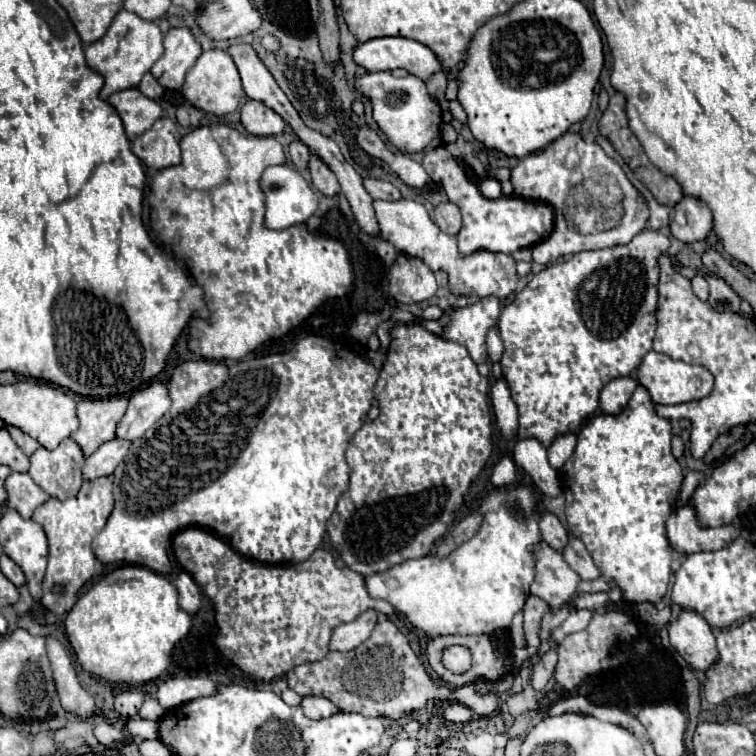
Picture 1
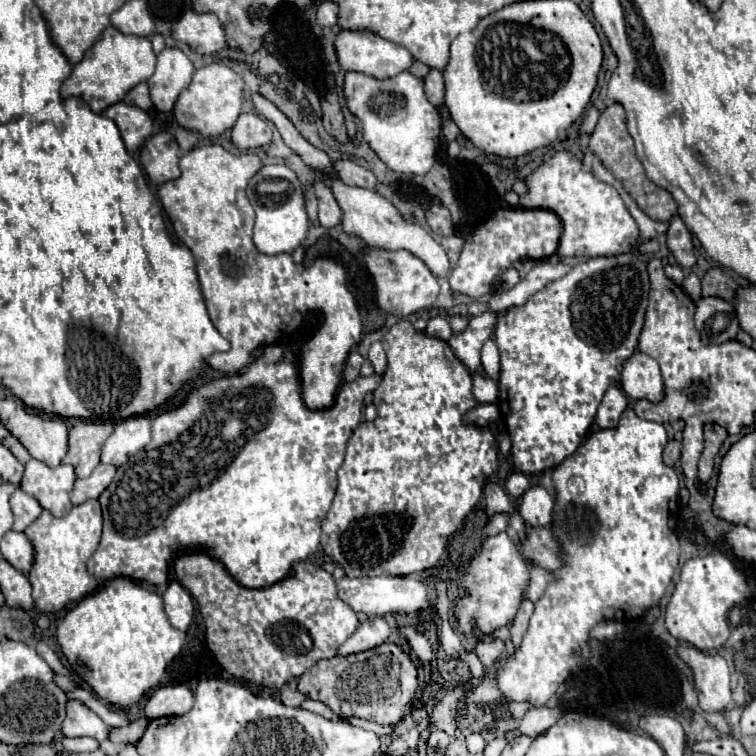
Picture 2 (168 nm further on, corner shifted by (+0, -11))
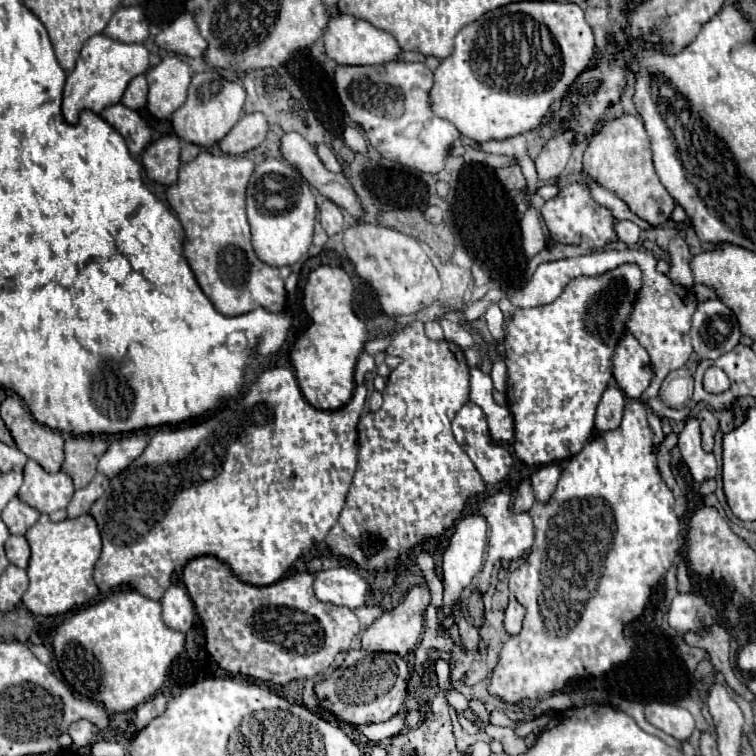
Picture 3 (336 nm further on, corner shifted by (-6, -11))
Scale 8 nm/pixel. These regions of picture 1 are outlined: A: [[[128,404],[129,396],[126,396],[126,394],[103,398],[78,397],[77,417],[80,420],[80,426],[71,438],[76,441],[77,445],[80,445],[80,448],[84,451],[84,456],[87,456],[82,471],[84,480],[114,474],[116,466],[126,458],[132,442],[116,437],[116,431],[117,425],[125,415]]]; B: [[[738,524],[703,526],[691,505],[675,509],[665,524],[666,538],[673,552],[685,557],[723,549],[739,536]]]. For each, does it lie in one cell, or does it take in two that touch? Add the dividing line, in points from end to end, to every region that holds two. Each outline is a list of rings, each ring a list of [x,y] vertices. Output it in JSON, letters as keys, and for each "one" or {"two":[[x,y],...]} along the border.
{"A":{"two":[[115,437],[106,440],[87,456]]},"B":"one"}

